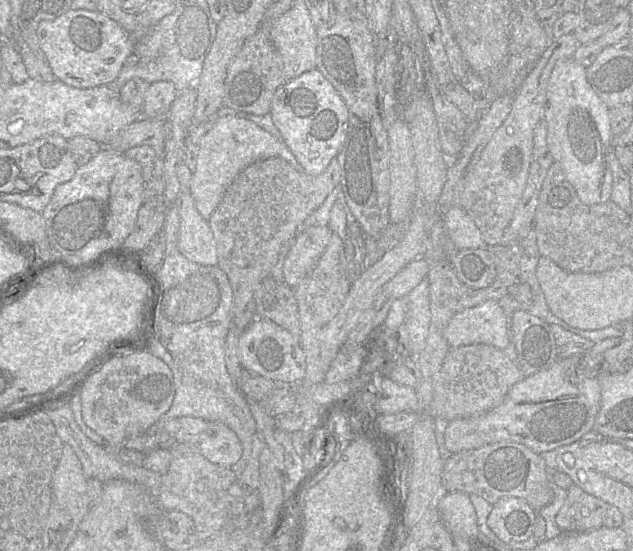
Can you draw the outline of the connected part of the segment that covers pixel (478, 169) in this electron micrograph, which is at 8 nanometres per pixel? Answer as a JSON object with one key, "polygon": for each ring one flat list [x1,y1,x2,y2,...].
{"polygon":[[573,33,552,39,514,93,510,113,487,144,478,162,464,180,460,206,473,219,480,230,485,247,502,245,503,231,509,226,528,176,533,151,534,128,546,105,546,90,550,75,559,60,572,58,580,46]]}

